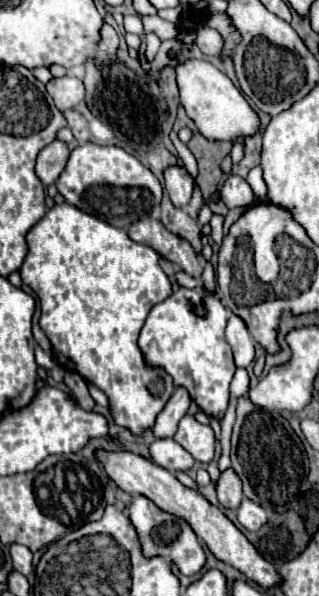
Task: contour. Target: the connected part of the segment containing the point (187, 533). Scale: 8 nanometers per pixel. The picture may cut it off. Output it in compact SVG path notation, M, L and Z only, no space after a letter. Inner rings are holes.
M143 495L133 497L133 503L129 507L129 519L137 527L137 533L141 535L143 553L147 557L151 557L151 555L171 557L177 563L177 567L183 575L195 575L205 565L205 551L199 545L197 535L193 533L193 529L183 519L161 511L153 501L145 499Z

